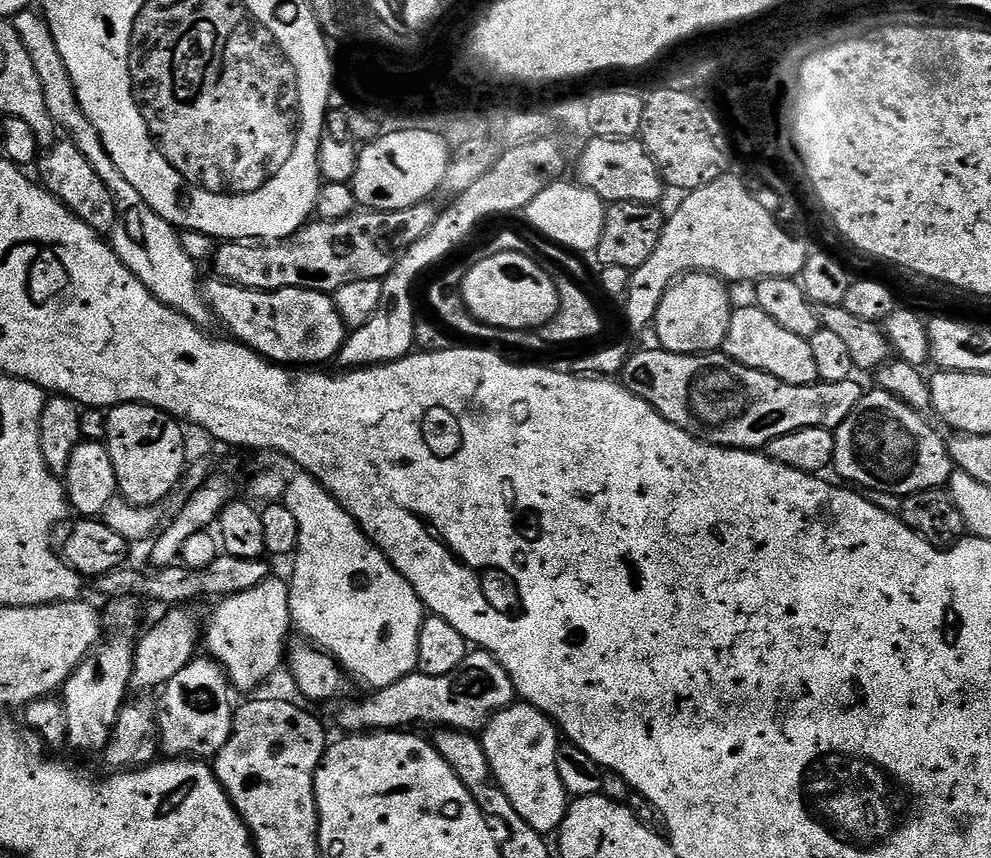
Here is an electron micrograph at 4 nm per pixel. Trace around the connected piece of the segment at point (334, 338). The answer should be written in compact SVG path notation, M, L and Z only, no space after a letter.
M211 278L203 281L202 295L210 309L229 328L239 343L256 351L257 356L271 360L273 364L285 366L324 366L327 360L335 361L344 344L346 325L336 309L333 297L326 292L315 292L305 288L287 288L277 292L259 292L242 286L228 284L225 280Z

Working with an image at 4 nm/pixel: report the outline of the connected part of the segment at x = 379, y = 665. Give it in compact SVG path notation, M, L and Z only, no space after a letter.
M296 474L300 476L296 476L294 478L291 477L290 483L287 485L286 491L286 503L288 505L288 509L290 510L290 514L294 514L294 518L298 518L298 546L296 547L294 553L294 561L296 560L296 569L293 570L292 576L290 575L290 587L288 589L288 597L290 598L290 610L292 611L292 623L294 625L295 631L298 633L301 632L303 639L305 641L311 642L316 645L317 648L325 651L328 653L329 656L333 656L336 661L340 664L341 668L344 669L345 672L348 673L349 677L355 678L356 676L358 679L361 680L364 684L369 684L369 689L375 690L378 688L385 688L386 686L390 686L394 682L398 682L402 678L406 678L407 676L411 676L413 672L417 671L419 662L420 662L420 655L418 654L418 638L420 637L420 631L422 630L422 626L424 625L426 619L426 609L423 602L418 598L418 594L414 590L414 586L410 586L410 582L406 582L406 578L402 578L402 574L398 574L398 570L394 570L394 566L391 562L387 560L386 557L382 554L382 550L378 550L378 546L368 535L365 534L360 529L360 524L357 522L341 504L334 499L330 493L320 485L314 477L307 475L307 474Z

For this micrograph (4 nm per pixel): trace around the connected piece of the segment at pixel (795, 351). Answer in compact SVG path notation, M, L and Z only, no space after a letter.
M755 306L737 307L733 311L722 350L734 362L762 370L787 384L806 386L820 380L818 365L814 362L814 353L810 351L808 342L798 338L798 334L790 334L790 330L778 326L770 314Z

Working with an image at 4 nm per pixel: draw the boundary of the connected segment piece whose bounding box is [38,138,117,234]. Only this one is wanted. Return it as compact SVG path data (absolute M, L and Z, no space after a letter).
M64 138L52 145L39 157L40 168L39 183L43 184L49 192L53 192L65 206L73 212L90 230L101 234L111 233L116 221L116 203L102 178L94 174L94 166L86 162L82 150L74 146L72 141Z

